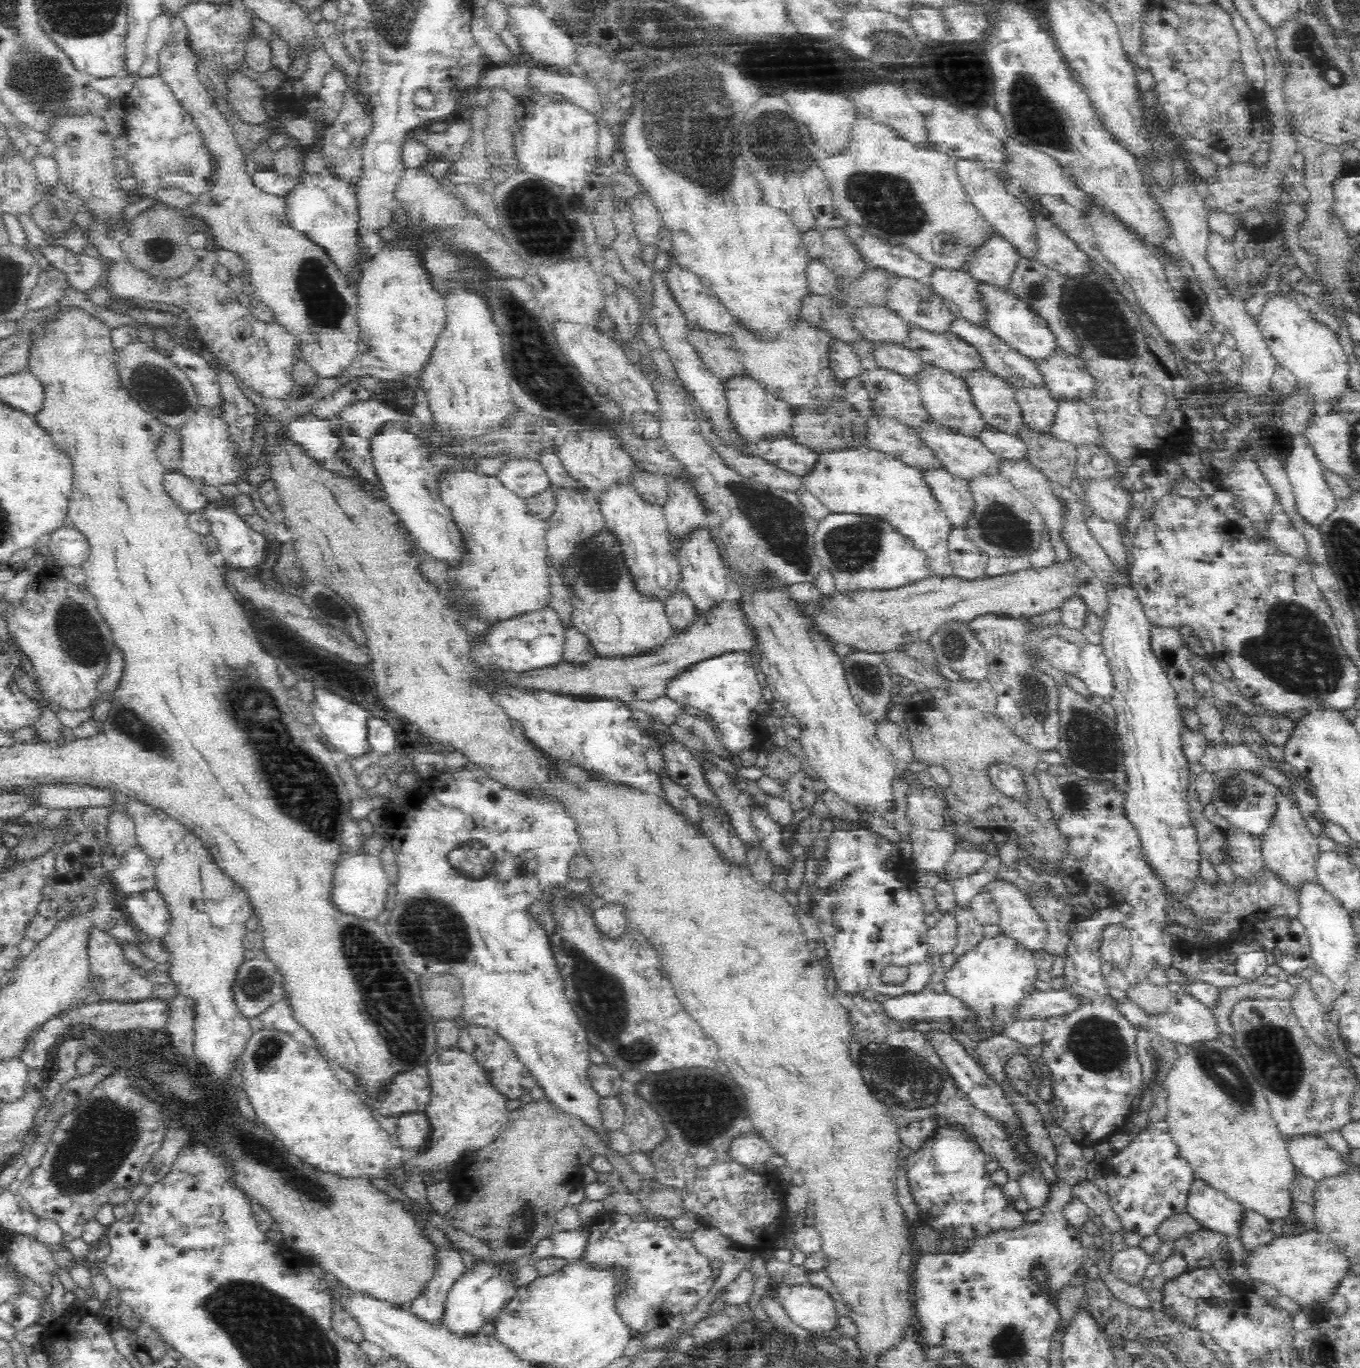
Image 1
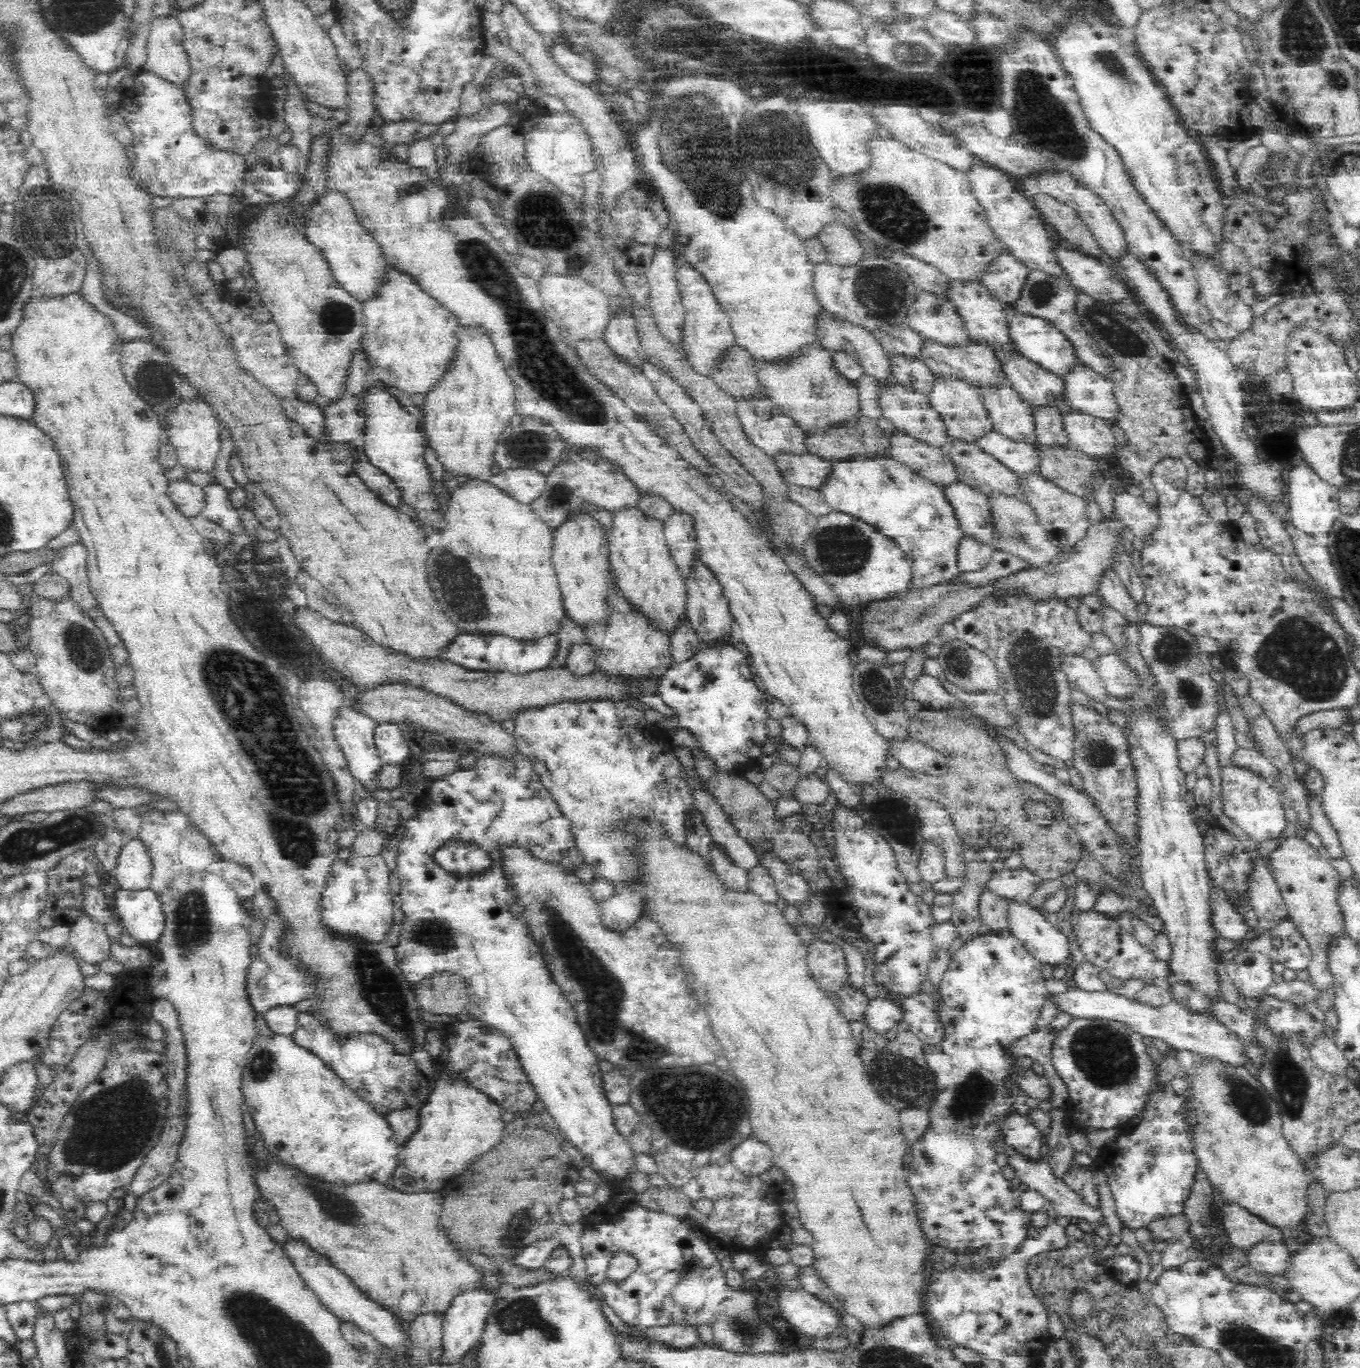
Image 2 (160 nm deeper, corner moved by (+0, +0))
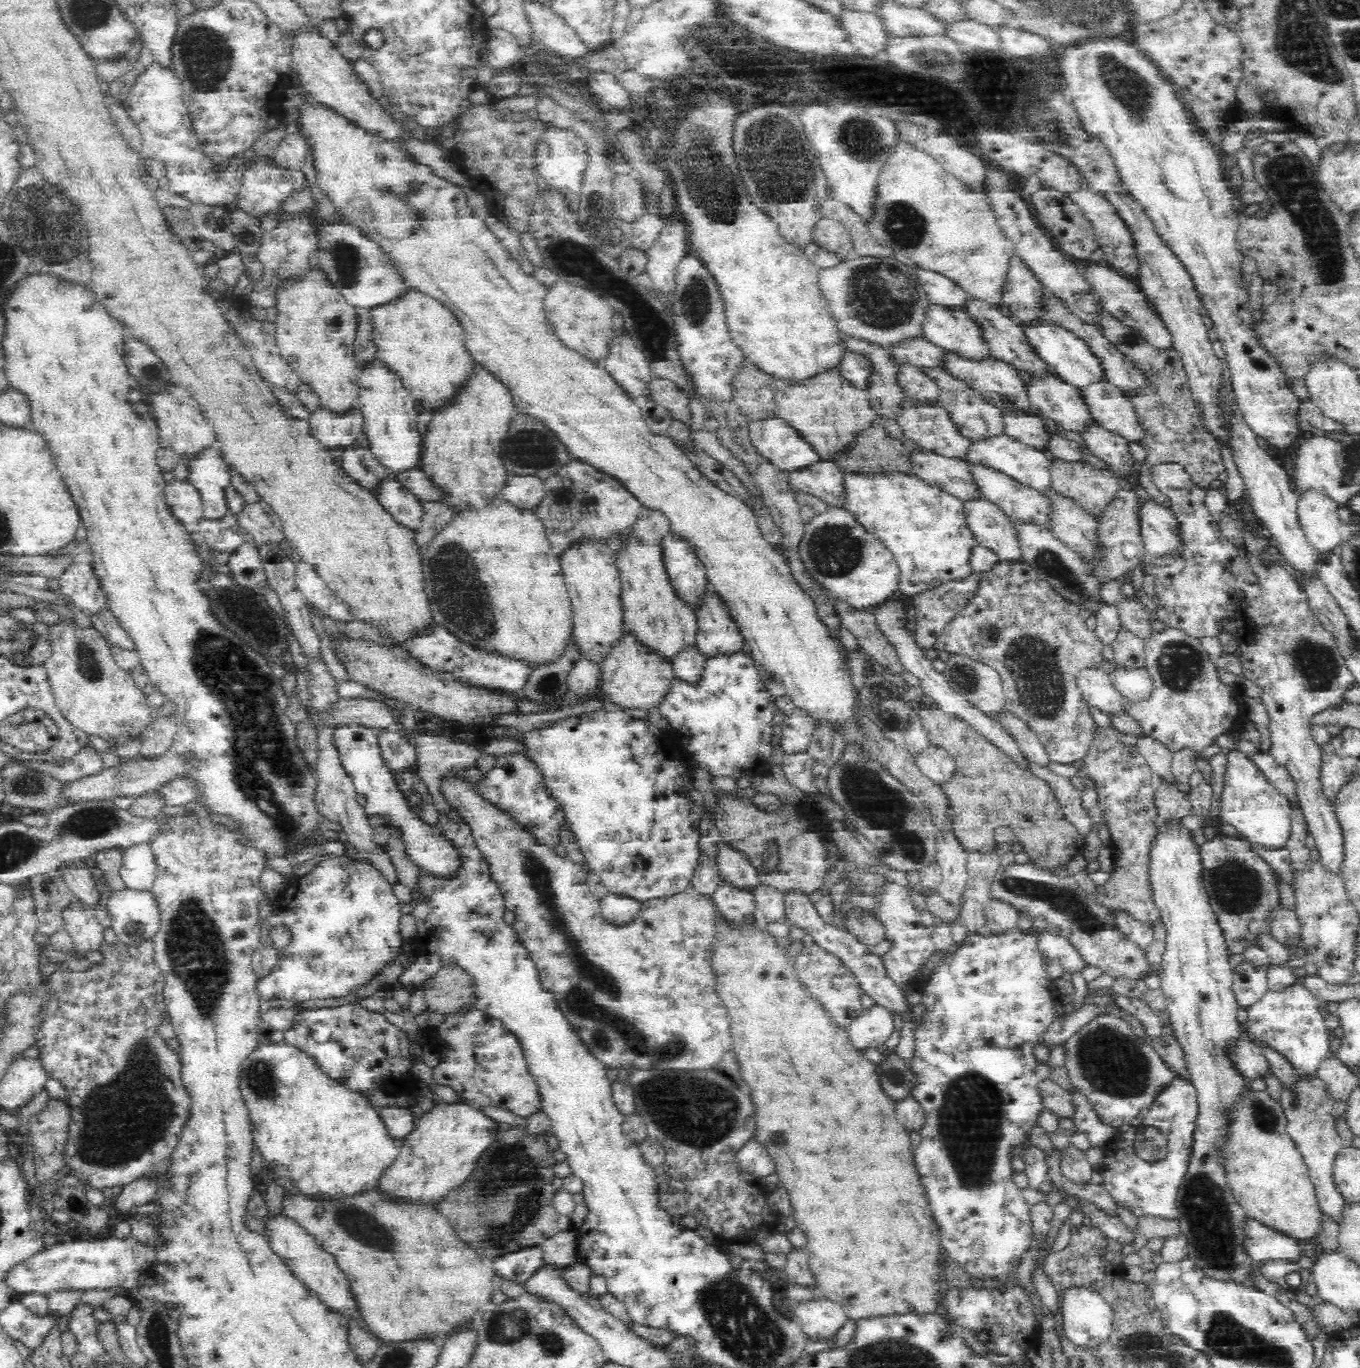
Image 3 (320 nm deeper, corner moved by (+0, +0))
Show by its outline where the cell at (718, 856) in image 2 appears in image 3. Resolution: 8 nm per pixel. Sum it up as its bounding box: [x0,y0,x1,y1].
[710,880,755,922]

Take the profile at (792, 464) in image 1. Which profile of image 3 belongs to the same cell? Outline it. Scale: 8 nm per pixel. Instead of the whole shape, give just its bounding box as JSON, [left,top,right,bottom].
[787,461,843,506]

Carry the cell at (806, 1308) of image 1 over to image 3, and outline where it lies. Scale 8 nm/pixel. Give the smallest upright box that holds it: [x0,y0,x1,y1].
[792,1295,848,1342]

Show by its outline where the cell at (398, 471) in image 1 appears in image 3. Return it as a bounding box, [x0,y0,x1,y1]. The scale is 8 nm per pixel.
[357,360,424,475]

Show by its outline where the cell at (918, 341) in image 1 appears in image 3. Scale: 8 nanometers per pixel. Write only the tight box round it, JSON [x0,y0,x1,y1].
[939,351,1026,402]

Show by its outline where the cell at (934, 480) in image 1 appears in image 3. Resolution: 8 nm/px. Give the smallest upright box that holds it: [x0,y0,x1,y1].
[962,497,1020,561]

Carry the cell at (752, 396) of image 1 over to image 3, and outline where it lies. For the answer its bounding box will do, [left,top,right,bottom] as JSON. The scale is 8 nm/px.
[747,418,820,471]

